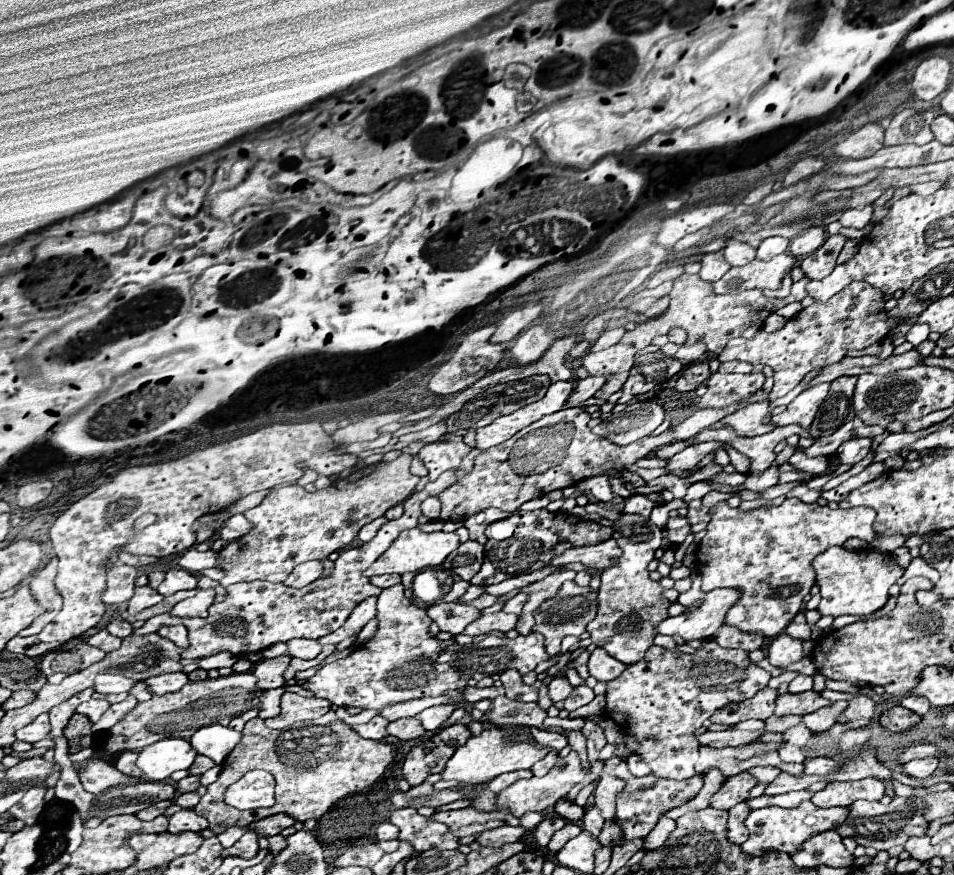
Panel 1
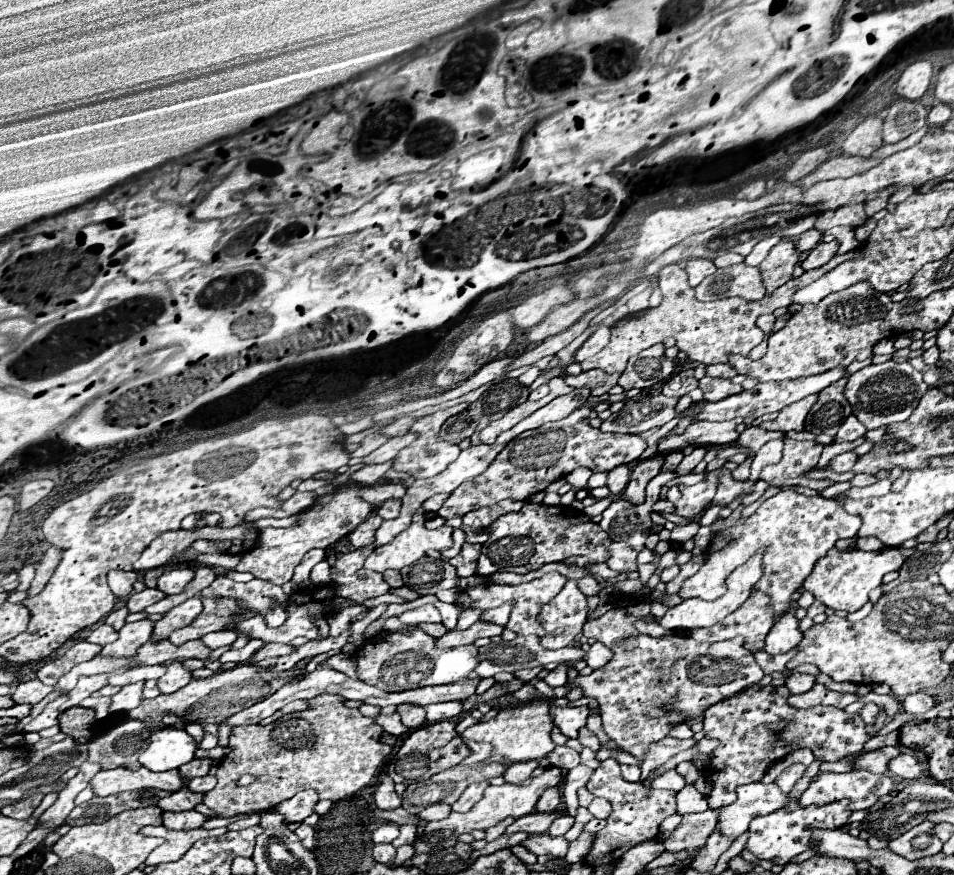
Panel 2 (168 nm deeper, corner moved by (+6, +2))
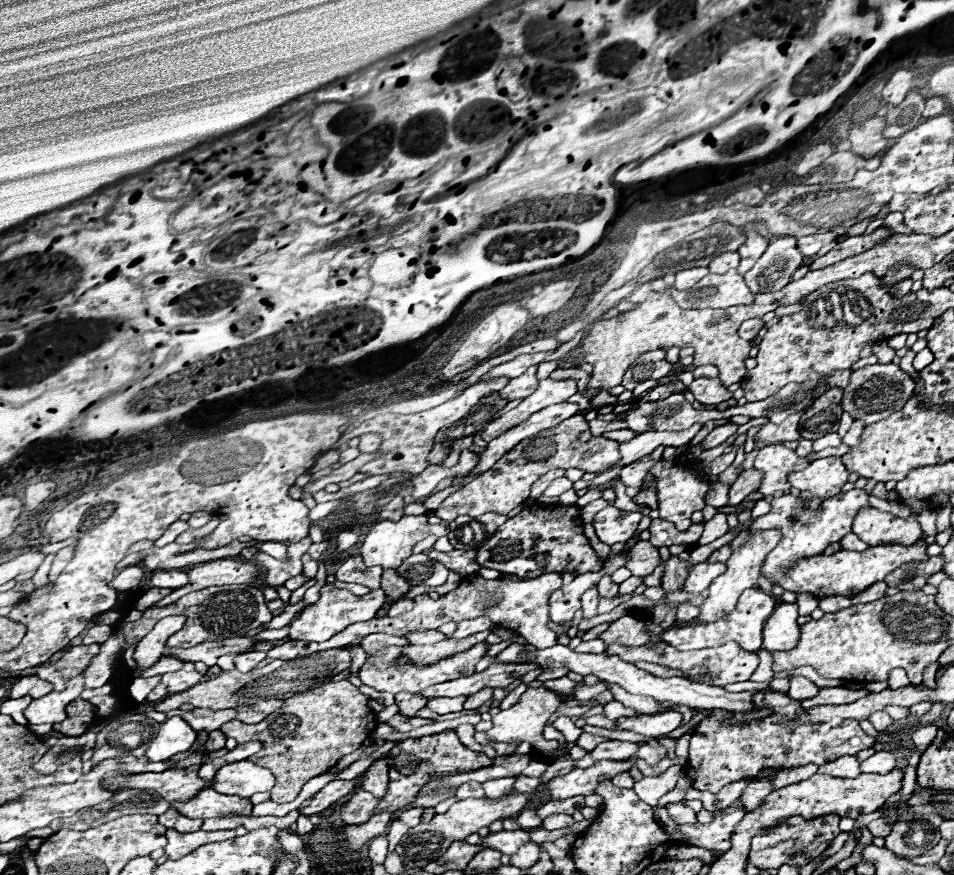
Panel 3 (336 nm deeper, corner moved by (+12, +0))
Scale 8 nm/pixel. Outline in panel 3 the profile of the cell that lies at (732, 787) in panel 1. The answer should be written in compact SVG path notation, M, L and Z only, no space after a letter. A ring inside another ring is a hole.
M760 691L756 695L752 695L752 703L756 705L754 711L766 711L766 717L760 719L750 719L750 721L742 721L742 723L730 723L734 719L734 711L726 711L726 709L712 709L708 713L708 717L704 717L689 742L688 767L686 773L692 777L692 787L700 789L700 791L710 791L710 793L718 793L724 785L732 783L732 781L740 781L740 779L756 779L758 773L762 769L768 767L800 767L800 765L808 765L808 763L816 763L816 765L824 765L832 759L838 759L842 755L856 755L862 749L868 749L876 743L874 737L868 737L860 725L852 719L832 719L828 723L798 723L796 729L788 729L788 725L804 715L804 707L800 705L800 701L790 699L786 693L782 691Z

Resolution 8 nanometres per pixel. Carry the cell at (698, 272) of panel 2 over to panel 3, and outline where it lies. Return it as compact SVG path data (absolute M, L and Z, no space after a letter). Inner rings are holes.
M692 267L692 269L684 269L684 271L678 271L676 273L676 283L674 287L676 289L690 289L694 287L704 275L708 275L708 267Z

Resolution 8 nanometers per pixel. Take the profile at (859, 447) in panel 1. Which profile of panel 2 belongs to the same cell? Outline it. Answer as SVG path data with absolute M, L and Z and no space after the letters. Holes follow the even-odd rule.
M848 451L848 453L836 455L836 457L828 463L828 467L826 467L826 469L832 469L832 471L836 471L836 473L844 473L844 471L850 471L850 469L854 467L856 459L858 459L858 457L856 457L856 453Z

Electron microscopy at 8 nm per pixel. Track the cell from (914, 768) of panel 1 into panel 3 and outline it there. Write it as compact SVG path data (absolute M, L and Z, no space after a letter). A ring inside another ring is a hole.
M876 751L860 765L862 773L890 773L894 767L896 767L896 757L892 751Z

